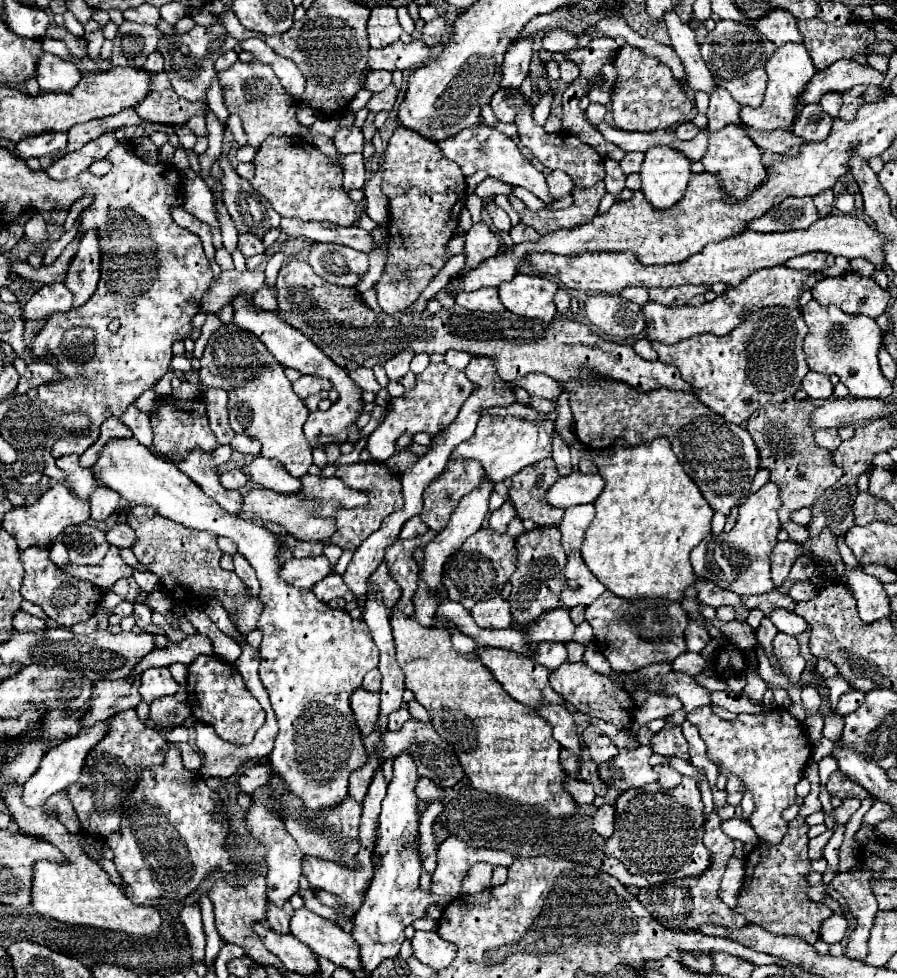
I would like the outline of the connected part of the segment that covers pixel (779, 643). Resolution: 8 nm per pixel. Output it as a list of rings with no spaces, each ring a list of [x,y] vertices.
[[[778,632],[773,640],[773,652],[780,658],[780,664],[784,668],[784,674],[798,686],[804,686],[800,682],[800,674],[806,666],[806,660],[800,656],[796,637]]]

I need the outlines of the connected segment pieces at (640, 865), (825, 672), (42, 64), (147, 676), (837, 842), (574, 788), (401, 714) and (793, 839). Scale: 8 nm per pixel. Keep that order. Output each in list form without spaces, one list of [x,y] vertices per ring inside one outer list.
[[[682,776],[680,786],[664,794],[662,802],[656,802],[660,800],[660,792],[664,792],[664,788],[656,784],[622,792],[622,796],[616,800],[614,834],[606,840],[604,848],[604,852],[618,858],[628,872],[640,874],[652,884],[696,876],[710,864],[710,852],[702,844],[704,804],[696,780]]]
[[[818,660],[818,664],[816,664],[816,674],[826,680],[826,678],[836,676],[838,670],[836,670],[836,666],[834,666],[832,662],[828,662],[828,660]]]
[[[44,52],[40,56],[36,80],[42,90],[68,92],[72,86],[76,86],[80,82],[80,78],[82,76],[80,76],[80,70],[76,68],[76,64],[62,60],[62,58],[48,54],[48,52]]]
[[[148,668],[142,672],[140,680],[142,680],[140,694],[142,694],[142,700],[148,704],[152,700],[164,696],[164,694],[176,694],[178,692],[178,684],[170,676],[168,668]]]
[[[845,826],[835,828],[831,839],[825,846],[823,857],[831,867],[837,867],[839,864],[838,849],[844,840],[845,830]]]
[[[568,778],[568,780],[566,780],[566,790],[570,792],[570,796],[572,796],[578,804],[594,802],[594,790],[592,790],[592,786],[590,786],[588,782]]]
[[[400,708],[400,710],[392,712],[392,716],[388,718],[388,730],[398,732],[398,730],[404,726],[404,722],[406,722],[408,718],[410,718],[410,712],[408,712],[406,708]]]
[[[809,759],[804,777],[811,784],[810,794],[804,798],[804,806],[798,812],[798,818],[794,818],[788,826],[788,832],[780,844],[758,844],[744,860],[744,884],[740,888],[738,896],[738,908],[734,912],[740,912],[746,916],[748,922],[780,936],[798,936],[808,944],[814,944],[820,938],[820,926],[826,918],[830,918],[834,912],[820,904],[812,902],[806,894],[808,888],[808,872],[810,872],[810,858],[806,854],[808,848],[808,826],[804,824],[804,818],[812,812],[822,810],[818,792],[820,792],[820,778],[818,774],[818,763]]]

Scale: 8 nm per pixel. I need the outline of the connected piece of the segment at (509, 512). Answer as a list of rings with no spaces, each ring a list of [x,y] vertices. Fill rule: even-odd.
[[[504,502],[498,510],[492,512],[492,516],[488,520],[488,528],[492,528],[492,532],[504,534],[506,532],[506,526],[508,526],[508,522],[512,518],[514,518],[514,506],[510,502]]]

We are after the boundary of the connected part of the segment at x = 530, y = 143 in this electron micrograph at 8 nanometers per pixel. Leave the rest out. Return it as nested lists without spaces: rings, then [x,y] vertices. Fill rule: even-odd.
[[[522,110],[516,116],[516,126],[518,126],[518,136],[520,136],[520,144],[526,146],[546,168],[558,168],[562,172],[566,172],[576,186],[588,188],[594,186],[596,182],[604,180],[604,158],[588,144],[580,142],[576,136],[570,134],[548,134],[544,132],[542,126],[534,124],[532,120],[532,110]]]

